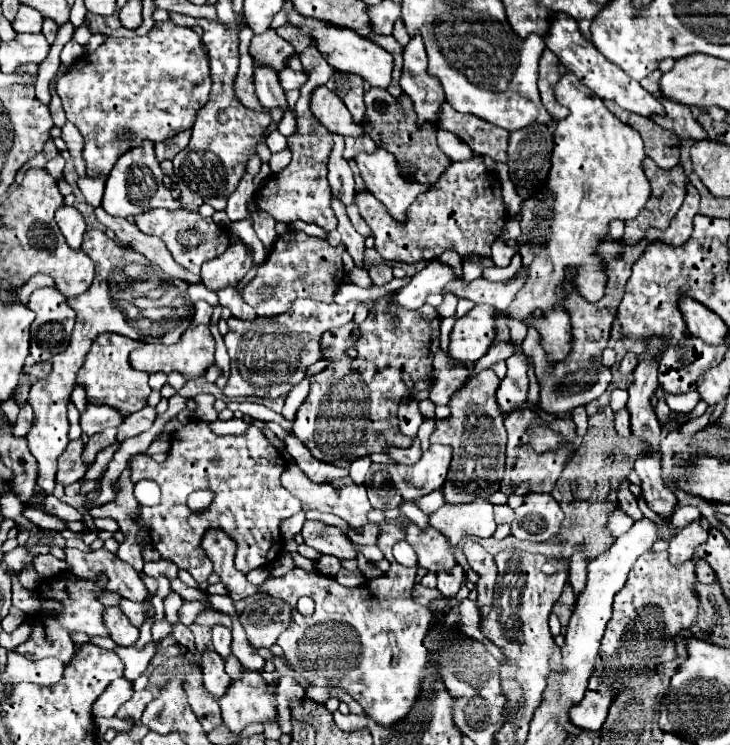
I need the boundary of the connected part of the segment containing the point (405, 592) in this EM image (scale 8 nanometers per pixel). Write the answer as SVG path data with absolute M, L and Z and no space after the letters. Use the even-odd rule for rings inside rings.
M392 519L382 525L384 531L378 539L378 547L384 551L384 557L392 563L392 567L388 575L370 579L354 589L338 585L334 577L306 573L298 567L284 577L270 577L256 587L248 583L248 579L234 566L237 546L224 531L206 531L202 537L202 549L214 563L214 573L226 585L226 591L234 601L250 597L258 591L266 591L290 605L296 605L302 595L312 597L316 603L314 613L304 617L294 611L294 623L278 637L278 645L282 647L284 655L292 663L294 671L298 671L306 681L314 685L344 687L350 697L362 705L370 719L382 727L392 727L394 723L400 723L418 701L428 663L428 653L422 639L428 631L432 615L428 607L416 605L412 599L416 571L444 571L456 565L456 561L446 537L438 535L438 531L432 527L422 531L418 525L408 523L406 519ZM398 523L406 525L408 531L402 531ZM396 541L408 541L414 547L418 553L416 569L404 569L394 561L392 547Z

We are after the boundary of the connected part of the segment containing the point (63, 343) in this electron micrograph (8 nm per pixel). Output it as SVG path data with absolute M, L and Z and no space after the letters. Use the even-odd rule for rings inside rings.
M48 287L36 289L26 307L36 313L30 327L30 355L34 361L48 361L68 347L74 327L74 309L60 291Z

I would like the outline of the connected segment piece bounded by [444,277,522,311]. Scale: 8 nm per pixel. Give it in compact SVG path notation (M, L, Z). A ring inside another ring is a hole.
M482 277L472 283L462 283L460 279L454 279L444 287L444 293L454 293L458 299L470 299L476 305L486 303L498 311L504 311L504 305L508 305L514 299L516 291L520 291L520 285L522 283L518 279L516 281L510 279L510 283L506 281L490 283Z

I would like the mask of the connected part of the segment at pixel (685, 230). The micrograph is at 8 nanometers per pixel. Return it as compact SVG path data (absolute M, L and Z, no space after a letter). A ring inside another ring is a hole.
M688 181L686 183L686 199L682 203L682 207L678 209L678 213L672 219L672 225L666 231L650 231L650 237L656 239L658 243L670 243L670 245L678 245L678 243L686 243L686 239L690 239L692 235L692 217L698 213L698 201L700 195L696 191L696 187Z

